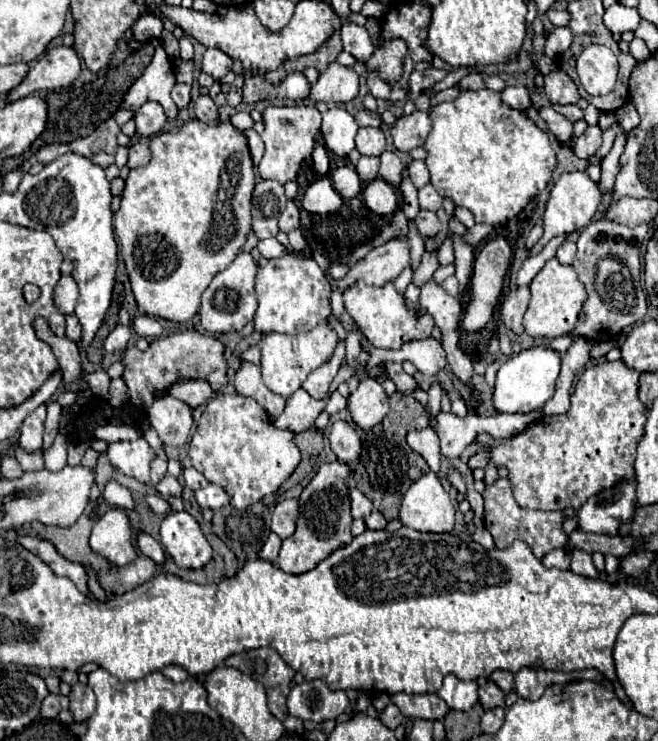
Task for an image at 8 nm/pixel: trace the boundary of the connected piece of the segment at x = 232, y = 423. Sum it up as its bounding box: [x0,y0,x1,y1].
[188,393,300,509]

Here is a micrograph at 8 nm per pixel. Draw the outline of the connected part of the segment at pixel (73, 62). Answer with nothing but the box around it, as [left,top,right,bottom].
[8,47,82,101]

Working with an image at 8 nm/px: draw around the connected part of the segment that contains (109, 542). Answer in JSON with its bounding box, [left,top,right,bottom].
[90,509,134,567]

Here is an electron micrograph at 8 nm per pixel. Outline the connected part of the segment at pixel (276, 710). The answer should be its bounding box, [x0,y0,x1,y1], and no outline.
[224,647,294,721]

